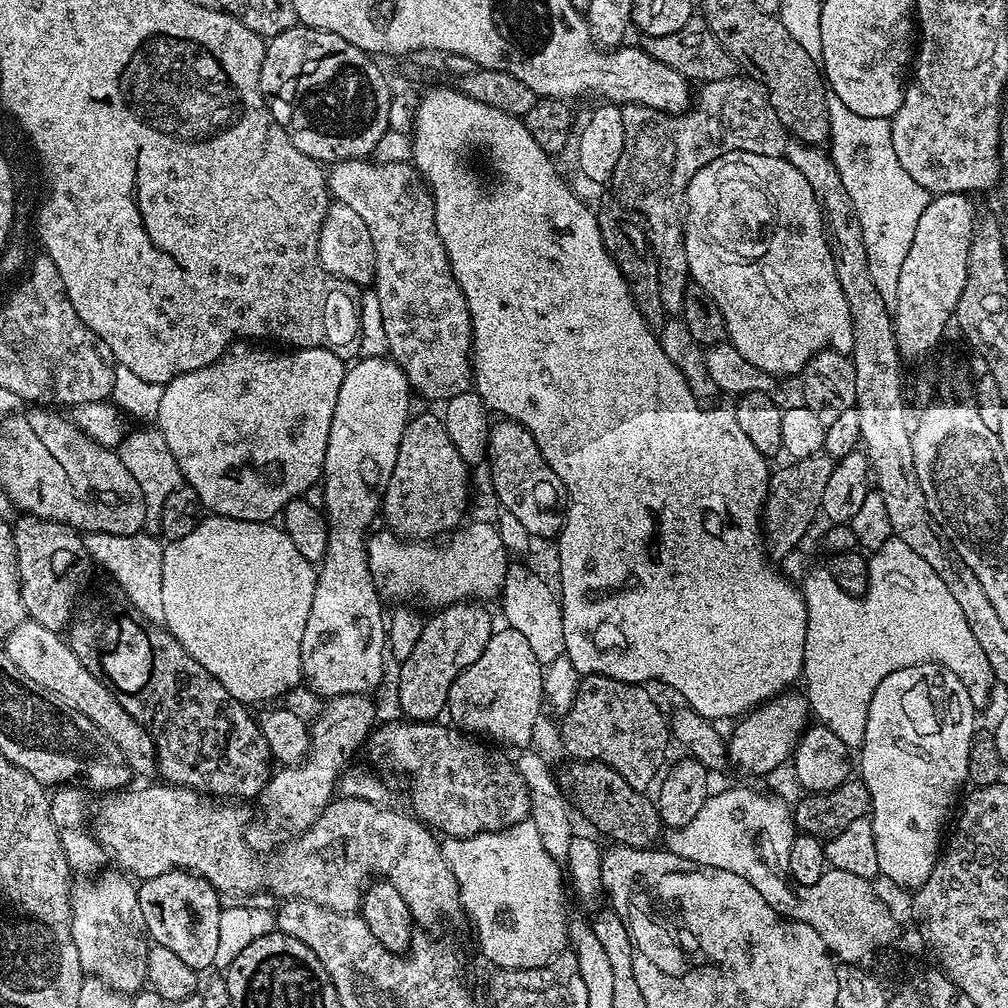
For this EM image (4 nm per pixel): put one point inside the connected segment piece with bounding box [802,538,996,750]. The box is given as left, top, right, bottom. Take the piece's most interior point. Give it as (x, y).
(852, 642)

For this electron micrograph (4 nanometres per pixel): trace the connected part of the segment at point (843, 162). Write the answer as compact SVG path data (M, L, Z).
M833 95L828 97L828 109L830 155L834 166L838 166L838 174L842 174L842 183L846 185L846 194L850 194L850 202L854 202L854 210L862 212L864 218L870 212L870 232L862 228L870 278L885 304L892 306L898 294L902 262L906 262L910 242L914 242L914 229L918 226L918 218L922 218L922 210L926 210L930 193L902 170L902 162L898 162L898 154L894 154L892 126L888 120L854 114L842 104L842 98Z

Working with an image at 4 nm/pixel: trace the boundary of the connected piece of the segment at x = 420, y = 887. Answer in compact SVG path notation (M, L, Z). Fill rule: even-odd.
M167 782L155 783L149 788L136 788L133 792L117 791L111 798L105 799L108 801L105 802L104 809L97 814L96 820L94 816L90 824L96 841L104 847L105 853L111 859L113 856L121 864L119 867L137 881L143 882L158 874L183 870L210 882L210 886L214 886L221 894L256 894L267 890L277 898L309 900L335 912L352 914L359 909L360 900L370 881L373 878L383 878L392 883L398 894L402 894L417 925L436 924L439 920L461 915L458 882L444 857L441 841L436 841L433 829L413 815L407 816L404 812L386 808L383 803L360 800L358 797L333 798L305 832L289 839L292 841L277 856L260 861L256 860L255 854L244 841L248 816L242 809L235 808L240 806L232 802L221 802L207 794L198 793L193 788L177 788Z

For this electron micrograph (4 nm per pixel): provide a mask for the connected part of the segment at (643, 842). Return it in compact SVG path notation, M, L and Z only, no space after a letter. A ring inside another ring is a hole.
M569 759L567 763L558 772L558 783L575 811L577 808L602 835L627 848L651 848L658 842L656 840L660 832L662 836L664 827L650 796L648 798L644 792L634 790L618 770L600 760Z

